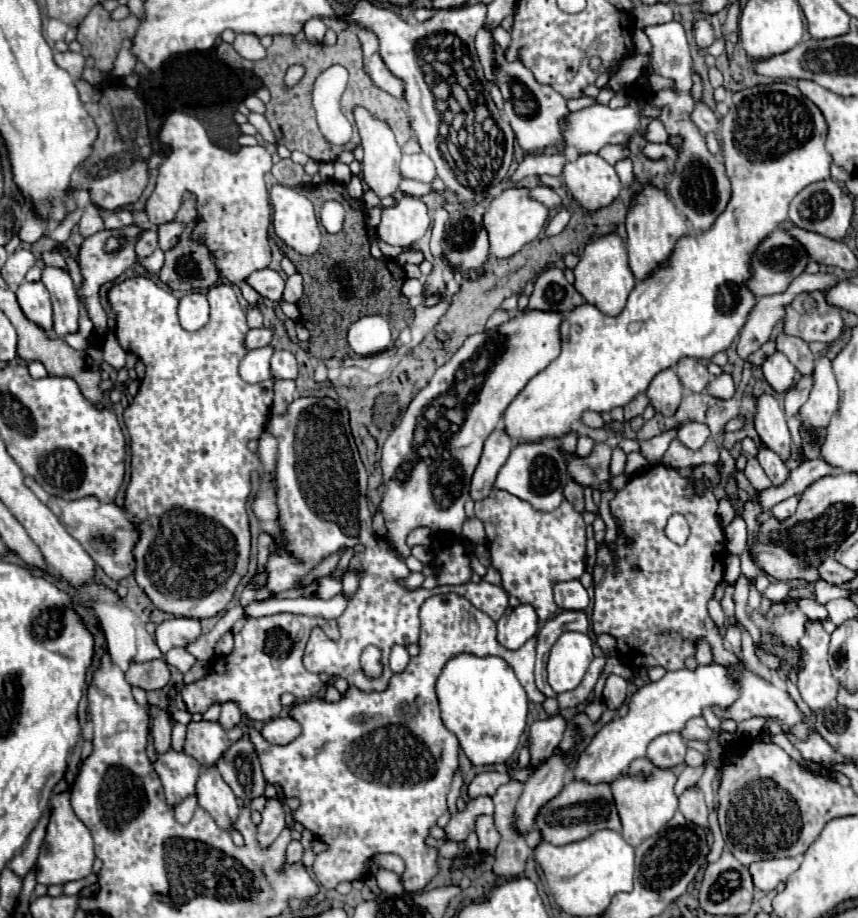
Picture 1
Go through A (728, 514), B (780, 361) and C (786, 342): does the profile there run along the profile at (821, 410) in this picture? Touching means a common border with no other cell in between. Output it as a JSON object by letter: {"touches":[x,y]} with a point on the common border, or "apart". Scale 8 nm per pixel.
{"A":"apart","B":"apart","C":{"touches":[813,365]}}

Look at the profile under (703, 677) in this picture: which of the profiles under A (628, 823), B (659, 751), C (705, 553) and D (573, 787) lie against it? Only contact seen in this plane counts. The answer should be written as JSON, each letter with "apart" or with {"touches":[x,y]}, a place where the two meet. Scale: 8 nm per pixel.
{"A":{"touches":[628,768]},"B":{"touches":[658,736]},"C":{"touches":[723,663]},"D":{"touches":[590,782]}}

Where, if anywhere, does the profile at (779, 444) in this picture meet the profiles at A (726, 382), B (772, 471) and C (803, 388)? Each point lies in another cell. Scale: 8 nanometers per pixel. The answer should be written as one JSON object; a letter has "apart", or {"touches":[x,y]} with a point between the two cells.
{"A":"apart","B":{"touches":[774,452]},"C":{"touches":[783,410]}}

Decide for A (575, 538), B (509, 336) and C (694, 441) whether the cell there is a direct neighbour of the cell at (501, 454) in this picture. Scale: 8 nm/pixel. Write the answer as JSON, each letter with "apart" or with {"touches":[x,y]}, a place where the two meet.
{"A":{"touches":[486,496]},"B":{"touches":[479,459]},"C":"apart"}

